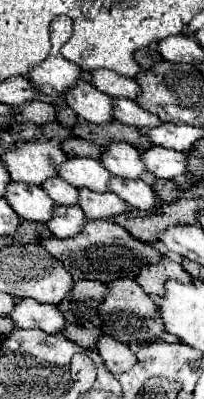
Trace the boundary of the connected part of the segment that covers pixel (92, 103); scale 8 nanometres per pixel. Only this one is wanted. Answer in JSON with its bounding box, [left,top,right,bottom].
[65,80,113,124]

